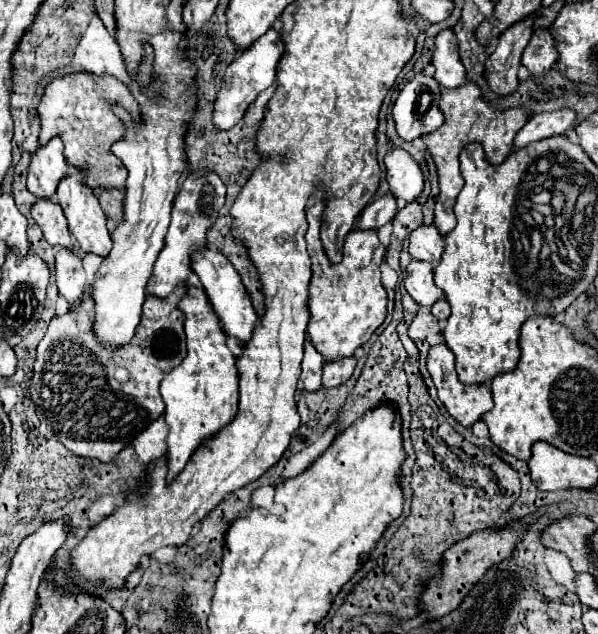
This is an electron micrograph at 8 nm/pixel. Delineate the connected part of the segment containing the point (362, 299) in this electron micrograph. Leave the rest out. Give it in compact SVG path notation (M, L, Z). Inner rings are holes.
M386 193L380 199L368 203L362 209L360 225L358 229L368 231L352 231L352 235L346 237L344 243L344 259L340 263L330 263L324 245L320 241L320 229L322 229L322 215L324 215L324 201L314 203L306 209L308 219L308 253L312 259L312 281L310 281L310 323L308 323L308 337L312 345L324 355L324 359L340 359L354 355L358 347L362 347L386 319L386 289L380 283L380 265L384 261L386 247L378 239L378 231L382 225L394 219L398 205L396 197Z

